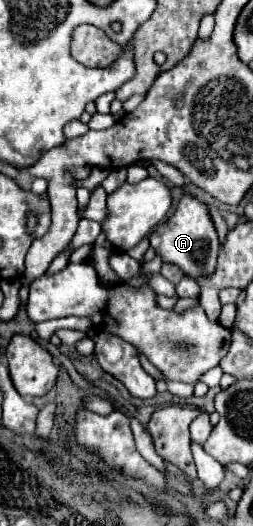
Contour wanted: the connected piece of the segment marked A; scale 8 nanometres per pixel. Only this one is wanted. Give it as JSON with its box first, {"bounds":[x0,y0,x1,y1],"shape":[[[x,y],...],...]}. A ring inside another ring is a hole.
{"bounds":[150,193,218,279],"shape":[[[184,193],[182,201],[178,203],[176,213],[152,231],[150,245],[156,251],[156,255],[162,257],[164,263],[176,265],[178,269],[182,269],[182,273],[186,277],[192,277],[192,279],[208,277],[216,269],[216,259],[218,259],[216,229],[210,221],[210,215],[208,215],[204,203],[200,203],[196,197],[192,197],[188,193]]]}

